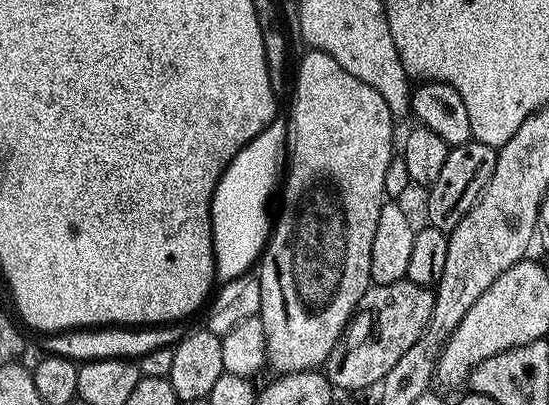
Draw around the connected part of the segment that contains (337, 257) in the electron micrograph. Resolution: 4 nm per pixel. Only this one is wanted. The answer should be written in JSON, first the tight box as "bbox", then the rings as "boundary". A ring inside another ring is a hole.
{"bbox":[257,49,397,374],"boundary":[[[308,49],[307,55],[299,62],[299,71],[295,74],[295,95],[291,98],[291,114],[287,118],[287,157],[285,159],[285,181],[281,186],[281,198],[283,194],[283,211],[277,214],[273,222],[271,236],[267,240],[266,247],[261,255],[261,261],[257,266],[257,277],[261,284],[261,308],[259,309],[259,317],[263,319],[264,330],[267,333],[267,362],[272,366],[276,366],[279,374],[292,374],[298,370],[313,370],[322,367],[326,363],[327,357],[331,354],[332,348],[339,343],[339,338],[343,335],[343,329],[347,323],[351,321],[361,296],[369,289],[369,279],[371,277],[371,249],[373,248],[373,236],[377,233],[377,220],[381,216],[381,208],[385,201],[383,193],[383,185],[385,184],[385,168],[389,168],[391,159],[397,150],[397,138],[395,142],[395,126],[396,119],[391,117],[389,112],[389,104],[385,104],[385,100],[381,96],[381,92],[377,92],[377,88],[369,88],[369,84],[365,84],[361,80],[357,80],[357,76],[349,76],[349,72],[345,72],[345,68],[341,68],[341,64],[337,64],[337,60],[333,60],[333,56],[329,56],[323,50]]]}

